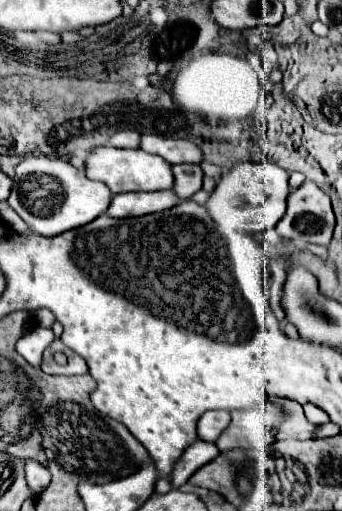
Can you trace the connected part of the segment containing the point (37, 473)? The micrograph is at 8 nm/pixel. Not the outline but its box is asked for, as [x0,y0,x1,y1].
[26,460,50,494]

